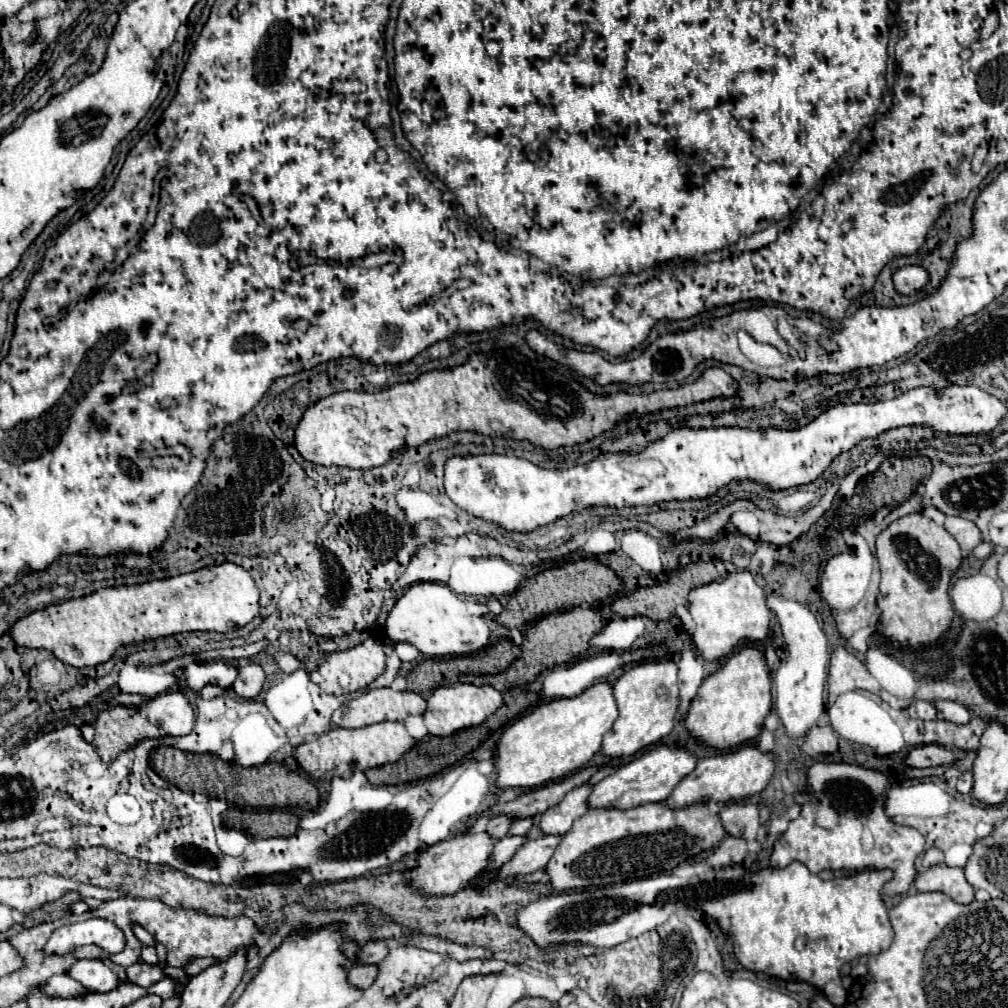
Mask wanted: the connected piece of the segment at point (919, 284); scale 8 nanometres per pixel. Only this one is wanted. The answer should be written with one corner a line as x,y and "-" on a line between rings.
905,266
893,274
895,290
901,296
913,296
929,282
929,272
923,266

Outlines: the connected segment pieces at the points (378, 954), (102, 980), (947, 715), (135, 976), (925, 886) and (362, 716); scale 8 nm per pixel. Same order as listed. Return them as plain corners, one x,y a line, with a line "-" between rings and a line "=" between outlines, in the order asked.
379,940
379,942
367,942
357,954
355,954
355,962
369,966
369,964
377,964
383,960
383,956
387,956
389,952
389,944
387,940
=
77,960
67,974
91,992
105,993
119,986
119,978
115,980
115,974
101,960
=
937,700
935,708
937,708
939,720
947,720
947,722
955,722
955,724
967,724
971,720
971,712
965,706
949,702
949,700
=
137,962
137,964
131,964
127,968
127,978
129,978
129,982
147,988
147,986
151,986
163,978
163,970
159,966
=
945,864
931,866
929,870
921,872
915,880
915,888
919,892
943,892
957,904
971,904
975,898
975,890
965,880
963,870
=
379,688
363,692
351,702
337,708
331,724
337,728
363,728
377,722
403,722
407,716
423,716
425,700
415,692
395,692

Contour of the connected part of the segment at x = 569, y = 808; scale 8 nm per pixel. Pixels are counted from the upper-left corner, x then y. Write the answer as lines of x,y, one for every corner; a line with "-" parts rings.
583,784
583,786
579,786
579,788
575,788
575,790
571,790
557,806
553,806
553,808
549,808
543,816
541,816
541,820
539,820
539,830
543,832
543,834
551,834
551,836
561,836
561,834
565,834
569,828
571,828
571,824
579,818
579,816
583,816
585,812
587,812
587,806
585,806
585,802
587,802
587,796
591,794
591,786
589,784

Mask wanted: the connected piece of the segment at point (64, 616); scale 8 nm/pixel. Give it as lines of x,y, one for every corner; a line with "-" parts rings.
223,562
219,566
209,566
209,568
181,574
175,578
155,580
155,582
147,582
139,586
103,588
83,598
73,598
63,604
47,606
45,610
37,610
21,618
13,626
11,636
19,646
45,648
63,664
85,668
85,666
97,666
97,664
107,662
121,646
141,644
147,640
167,638
167,636
183,634
183,632
229,632
233,628
245,626
255,616
259,616
259,590
253,578
249,576
245,568
231,564
231,562

